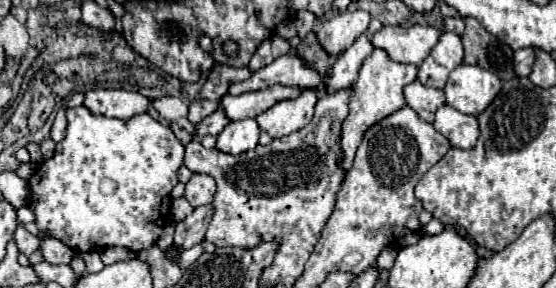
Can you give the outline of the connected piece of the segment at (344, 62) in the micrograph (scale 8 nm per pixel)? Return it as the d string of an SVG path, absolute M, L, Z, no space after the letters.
M362 34L354 46L350 46L346 52L342 52L338 56L338 60L334 62L332 70L330 70L330 78L328 78L328 92L336 92L338 88L348 88L354 84L354 80L358 78L358 70L362 66L362 62L374 52L372 40L368 34Z

